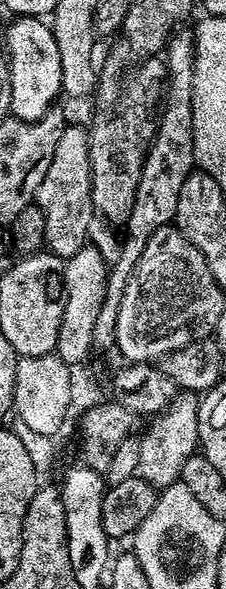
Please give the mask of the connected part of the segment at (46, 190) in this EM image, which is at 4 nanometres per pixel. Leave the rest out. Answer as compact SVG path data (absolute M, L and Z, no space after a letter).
M67 124L60 136L60 142L56 144L56 153L52 153L52 165L48 165L48 173L44 173L44 181L34 194L34 203L42 211L44 221L45 246L49 254L58 255L62 260L71 259L82 247L87 246L90 237L90 225L94 222L94 206L90 200L92 193L92 161L90 160L90 137L87 130Z

